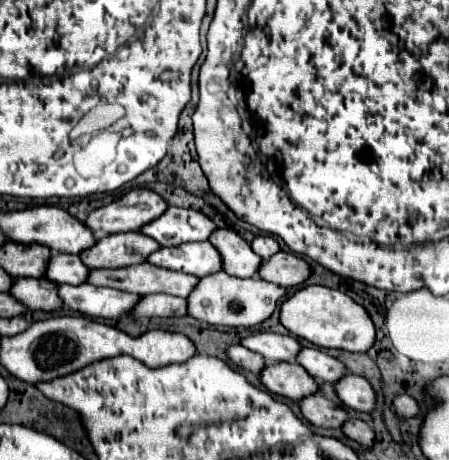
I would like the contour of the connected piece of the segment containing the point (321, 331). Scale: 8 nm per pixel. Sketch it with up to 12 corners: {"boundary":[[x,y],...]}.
{"boundary":[[306,286],[280,322],[320,348],[368,352],[368,312],[340,290]]}

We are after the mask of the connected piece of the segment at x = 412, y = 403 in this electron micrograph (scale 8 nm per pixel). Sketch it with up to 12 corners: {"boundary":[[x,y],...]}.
{"boundary":[[402,394],[394,400],[394,410],[402,418],[414,418],[420,412],[412,396]]}

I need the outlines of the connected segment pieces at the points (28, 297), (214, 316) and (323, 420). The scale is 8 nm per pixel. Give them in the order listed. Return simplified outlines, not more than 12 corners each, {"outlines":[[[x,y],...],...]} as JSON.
{"outlines":[[[16,278],[10,294],[30,310],[60,310],[58,284]],[[216,272],[188,296],[196,320],[250,328],[286,288]],[[308,396],[300,402],[304,418],[320,428],[340,430],[348,420],[344,406]]]}

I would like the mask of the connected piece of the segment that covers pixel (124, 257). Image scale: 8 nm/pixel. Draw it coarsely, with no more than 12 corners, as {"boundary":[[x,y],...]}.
{"boundary":[[110,234],[80,254],[88,268],[142,264],[160,244],[146,234]]}

